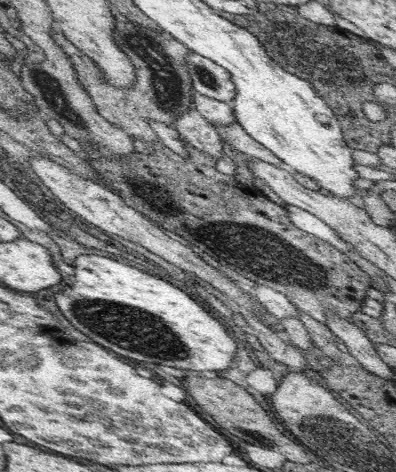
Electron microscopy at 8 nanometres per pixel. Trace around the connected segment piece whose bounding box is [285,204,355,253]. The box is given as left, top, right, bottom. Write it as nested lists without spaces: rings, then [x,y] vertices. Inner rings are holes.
[[[286,204],[285,209],[290,221],[302,231],[313,234],[324,240],[324,242],[332,244],[334,248],[338,248],[342,253],[355,249],[348,241],[344,241],[344,239],[336,233],[336,229],[330,227],[330,225],[326,224],[326,222],[317,216],[314,216],[311,212],[302,210],[302,208],[298,208],[298,206],[292,206],[292,204]]]

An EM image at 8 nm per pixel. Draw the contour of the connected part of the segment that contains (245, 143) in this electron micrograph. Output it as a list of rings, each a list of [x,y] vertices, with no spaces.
[[[238,121],[228,125],[216,125],[215,129],[221,136],[222,140],[231,144],[236,150],[247,154],[250,157],[256,157],[261,161],[274,164],[281,169],[289,169],[287,164],[284,164],[278,156],[272,154],[263,144],[254,140],[244,129]]]

